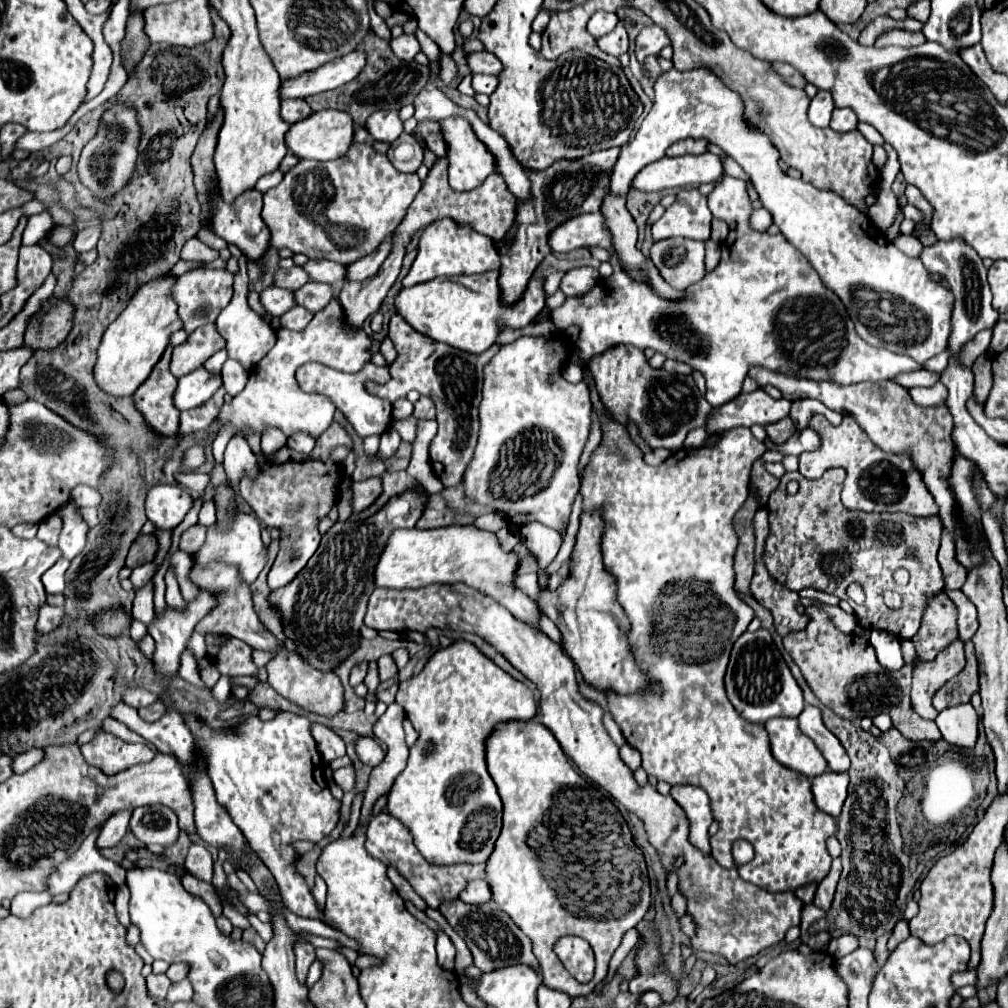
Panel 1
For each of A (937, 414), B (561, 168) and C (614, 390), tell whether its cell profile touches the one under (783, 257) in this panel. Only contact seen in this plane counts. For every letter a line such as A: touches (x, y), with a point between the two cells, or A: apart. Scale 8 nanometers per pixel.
A: touches (815, 379)
B: touches (564, 222)
C: touches (615, 345)

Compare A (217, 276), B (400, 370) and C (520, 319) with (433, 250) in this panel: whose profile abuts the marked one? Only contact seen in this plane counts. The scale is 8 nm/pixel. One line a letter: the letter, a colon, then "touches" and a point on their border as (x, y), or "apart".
A: apart
B: apart
C: touches (451, 277)

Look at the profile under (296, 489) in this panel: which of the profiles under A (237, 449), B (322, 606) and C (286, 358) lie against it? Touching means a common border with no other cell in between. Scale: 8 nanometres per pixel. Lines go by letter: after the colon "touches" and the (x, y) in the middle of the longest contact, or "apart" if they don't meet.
A: touches (250, 479)
B: touches (304, 566)
C: touches (325, 431)

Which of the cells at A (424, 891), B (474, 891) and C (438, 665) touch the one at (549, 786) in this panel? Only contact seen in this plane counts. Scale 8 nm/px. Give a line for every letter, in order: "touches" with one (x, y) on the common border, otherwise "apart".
A: touches (485, 871)
B: touches (489, 888)
C: touches (494, 781)

